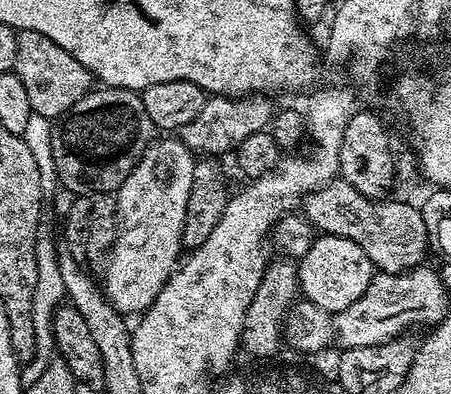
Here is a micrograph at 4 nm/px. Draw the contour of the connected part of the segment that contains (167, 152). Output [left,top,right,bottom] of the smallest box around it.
[101,137,196,316]

